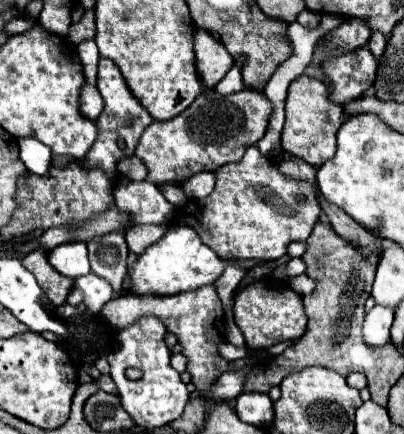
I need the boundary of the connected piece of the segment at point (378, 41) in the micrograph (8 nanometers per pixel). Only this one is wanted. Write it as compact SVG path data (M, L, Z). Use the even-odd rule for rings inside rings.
M373 32L367 46L369 46L371 54L373 54L375 58L379 58L379 56L383 54L383 50L385 50L385 44L387 44L387 38L383 38L383 34L379 34L379 32Z

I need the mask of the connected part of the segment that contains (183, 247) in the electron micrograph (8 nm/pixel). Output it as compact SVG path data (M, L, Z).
M185 224L169 226L167 234L149 246L143 256L137 258L135 266L131 268L131 294L159 294L159 296L171 296L187 290L195 290L199 286L213 284L225 270L225 262L207 246L201 242L195 230Z

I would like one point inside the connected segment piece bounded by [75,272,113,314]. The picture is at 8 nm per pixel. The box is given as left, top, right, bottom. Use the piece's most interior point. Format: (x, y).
(97, 292)

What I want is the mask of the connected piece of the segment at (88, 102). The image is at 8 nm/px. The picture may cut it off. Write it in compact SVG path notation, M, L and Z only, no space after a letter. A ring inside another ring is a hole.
M85 84L83 90L81 90L81 112L85 118L89 120L95 120L103 110L103 100L101 100L101 94L97 88Z

